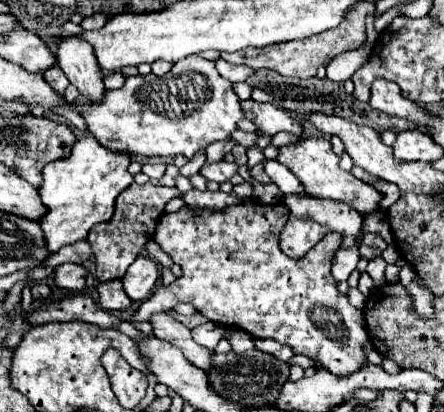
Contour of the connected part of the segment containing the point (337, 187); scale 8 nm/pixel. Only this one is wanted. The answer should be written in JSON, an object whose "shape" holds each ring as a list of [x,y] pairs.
{"shape":[[[321,136],[301,140],[301,144],[297,144],[297,146],[283,146],[277,160],[281,164],[285,164],[303,182],[305,192],[313,198],[331,198],[331,200],[345,202],[345,204],[353,206],[357,212],[361,212],[363,216],[379,210],[381,194],[371,184],[365,184],[359,178],[355,178],[351,172],[341,170],[339,156],[331,150],[331,142],[323,140]]]}

